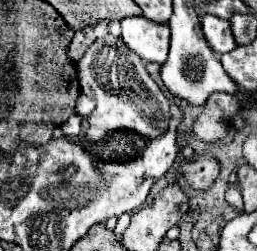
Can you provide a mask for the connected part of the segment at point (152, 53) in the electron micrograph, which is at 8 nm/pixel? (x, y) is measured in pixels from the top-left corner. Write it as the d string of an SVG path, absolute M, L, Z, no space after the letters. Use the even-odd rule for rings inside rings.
M144 16L124 18L122 20L122 40L144 62L164 64L168 56L170 28L168 24L150 22Z

